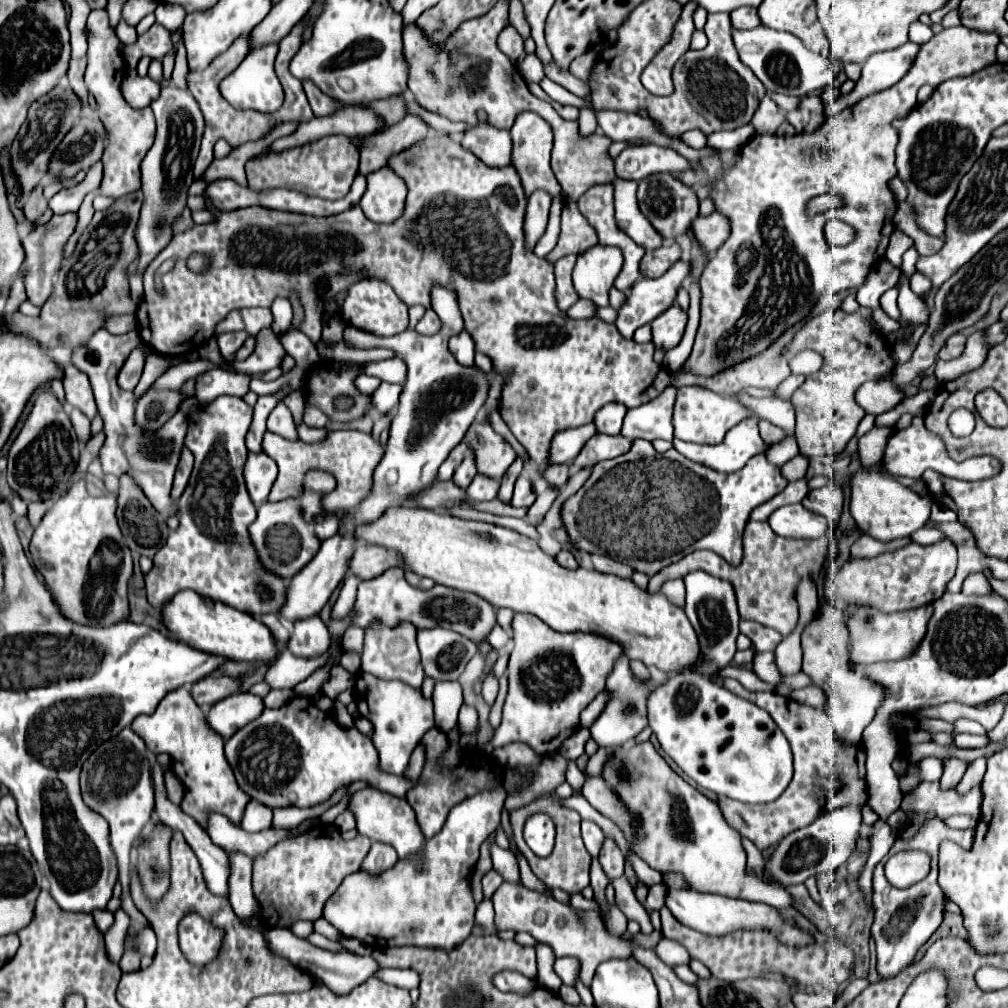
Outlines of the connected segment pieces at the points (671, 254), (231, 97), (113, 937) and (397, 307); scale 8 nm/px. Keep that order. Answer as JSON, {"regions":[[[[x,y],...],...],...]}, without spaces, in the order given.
{"regions":[[[[666,243],[660,249],[648,251],[640,261],[640,273],[644,277],[660,277],[664,271],[680,259],[680,247],[676,243]]],[[[268,45],[262,49],[254,49],[246,55],[246,59],[238,65],[238,69],[234,73],[230,73],[222,83],[220,83],[220,93],[224,95],[224,99],[236,107],[236,109],[256,109],[262,113],[272,113],[276,111],[282,101],[284,101],[284,89],[276,77],[274,71],[274,59],[276,59],[278,47]]],[[[118,909],[116,913],[114,913],[114,923],[112,923],[112,927],[106,931],[106,935],[104,935],[104,939],[106,939],[106,949],[108,949],[108,957],[112,959],[112,961],[120,961],[120,957],[122,957],[122,951],[124,951],[124,937],[126,937],[126,931],[128,931],[128,927],[130,927],[130,917],[122,911],[122,909]]],[[[364,279],[354,283],[348,289],[348,295],[340,307],[340,317],[342,321],[356,329],[364,329],[368,333],[380,335],[380,337],[388,337],[388,335],[396,335],[408,329],[408,307],[406,303],[394,295],[392,287],[388,287],[388,283],[384,281],[376,281],[376,279]]]]}

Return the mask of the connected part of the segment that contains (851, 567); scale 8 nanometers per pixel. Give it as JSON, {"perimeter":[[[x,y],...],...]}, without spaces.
{"perimeter":[[[942,539],[932,545],[908,543],[908,547],[892,553],[882,553],[872,559],[848,559],[840,569],[830,571],[824,579],[826,595],[836,603],[876,607],[884,613],[906,611],[922,605],[930,605],[944,595],[948,581],[956,573],[956,545],[950,539]]]}

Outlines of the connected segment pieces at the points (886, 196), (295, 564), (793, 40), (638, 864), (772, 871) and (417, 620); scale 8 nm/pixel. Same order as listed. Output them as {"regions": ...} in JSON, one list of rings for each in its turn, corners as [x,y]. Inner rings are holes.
{"regions":[[[[962,25],[944,29],[922,45],[912,69],[900,83],[896,83],[890,89],[878,91],[876,95],[868,95],[856,105],[844,109],[842,113],[828,117],[826,123],[818,127],[814,133],[798,133],[792,137],[754,135],[740,149],[736,165],[732,169],[722,169],[718,153],[698,163],[692,163],[690,171],[678,173],[678,179],[690,187],[712,183],[718,177],[724,179],[726,191],[712,191],[710,199],[714,199],[716,209],[724,213],[732,223],[732,233],[728,241],[708,259],[706,269],[700,277],[700,327],[696,333],[692,355],[688,357],[688,365],[694,373],[714,375],[728,365],[758,355],[788,327],[810,315],[810,309],[824,291],[836,295],[838,291],[856,289],[864,283],[868,271],[876,265],[880,257],[884,257],[886,241],[890,241],[890,235],[894,231],[892,215],[896,209],[896,199],[888,187],[888,181],[896,175],[894,149],[898,141],[892,121],[906,117],[908,111],[916,107],[916,91],[922,85],[930,83],[932,87],[938,87],[942,81],[948,81],[952,77],[966,77],[996,63],[994,49],[998,43],[1000,37],[996,33],[980,33],[966,29]],[[810,149],[818,149],[820,159],[812,159],[812,155],[808,155]],[[824,193],[842,199],[844,207],[824,211],[814,217],[808,215],[808,199]],[[834,217],[846,221],[856,229],[856,239],[846,247],[830,247],[824,239],[824,225]]],[[[310,471],[306,475],[304,485],[308,487],[306,495],[296,497],[296,499],[284,499],[278,503],[262,503],[258,507],[258,517],[250,527],[250,535],[252,535],[252,545],[256,547],[256,553],[260,555],[260,563],[264,563],[264,567],[268,567],[270,571],[276,571],[276,575],[280,575],[282,579],[292,579],[320,549],[320,541],[316,539],[314,531],[310,529],[310,525],[306,521],[302,521],[302,513],[300,509],[320,509],[320,495],[328,493],[334,489],[336,481],[332,475],[324,473],[324,471]]],[[[756,27],[750,31],[734,31],[734,43],[740,61],[752,69],[752,73],[764,83],[768,93],[784,93],[794,97],[804,97],[816,89],[826,87],[834,79],[830,59],[824,55],[810,53],[802,41],[790,33],[774,31],[768,27]]],[[[632,849],[628,852],[628,859],[638,879],[648,886],[663,882],[662,875],[650,868],[649,865],[639,858]]],[[[842,807],[824,813],[814,823],[786,835],[780,841],[772,859],[766,863],[766,873],[778,885],[798,885],[812,875],[834,871],[854,853],[856,841],[860,837],[860,825],[862,825],[860,807]]],[[[392,567],[384,571],[382,575],[362,581],[358,587],[358,599],[354,603],[354,613],[350,613],[344,621],[336,621],[330,625],[332,635],[342,635],[350,621],[358,621],[362,629],[370,625],[372,619],[380,619],[384,625],[398,625],[400,621],[410,621],[416,625],[416,629],[428,629],[428,627],[446,627],[452,631],[458,631],[460,635],[472,639],[478,645],[478,651],[482,657],[486,657],[492,651],[492,645],[486,641],[490,635],[492,627],[496,625],[496,607],[492,607],[488,601],[482,597],[476,597],[474,593],[464,593],[452,587],[444,585],[434,585],[428,591],[412,587],[404,579],[404,571],[400,567]],[[444,609],[446,609],[446,619],[444,619]]]]}

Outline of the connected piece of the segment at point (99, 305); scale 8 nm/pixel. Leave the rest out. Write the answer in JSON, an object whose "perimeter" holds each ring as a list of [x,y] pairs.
{"perimeter":[[[134,191],[124,199],[118,199],[112,207],[96,211],[90,225],[80,235],[76,251],[60,269],[58,281],[54,283],[54,299],[46,301],[40,317],[14,315],[8,325],[16,331],[28,331],[48,349],[54,349],[58,343],[76,349],[82,347],[82,343],[88,343],[88,339],[104,327],[108,315],[134,313],[136,303],[130,299],[128,267],[138,257],[134,229],[140,207],[142,191]]]}

